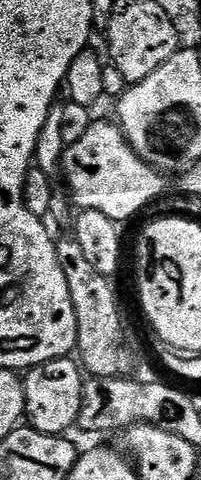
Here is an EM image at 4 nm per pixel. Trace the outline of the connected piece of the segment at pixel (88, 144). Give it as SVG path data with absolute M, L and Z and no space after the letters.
M100 119L90 126L90 130L86 130L86 134L82 134L82 138L78 138L78 142L65 147L62 176L63 172L68 183L67 191L77 209L102 210L106 218L114 218L118 222L125 222L135 212L142 211L163 190L165 180L161 173L138 158L119 124L107 124Z

